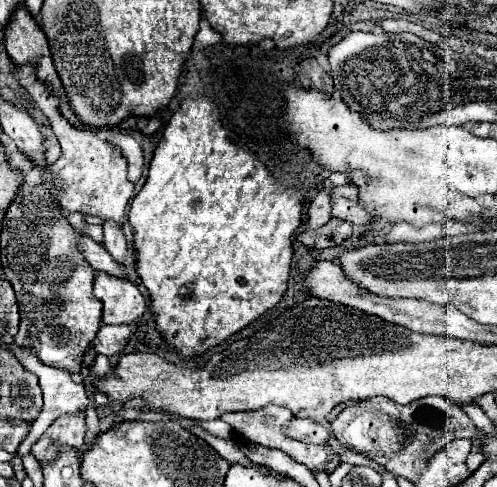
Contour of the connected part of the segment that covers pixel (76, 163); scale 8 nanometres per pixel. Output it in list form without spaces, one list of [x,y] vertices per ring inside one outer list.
[[[16,68],[18,82],[32,94],[34,102],[40,106],[40,110],[48,116],[50,126],[54,130],[54,136],[58,138],[62,146],[62,156],[50,166],[50,170],[64,182],[64,192],[60,194],[60,202],[66,210],[76,210],[82,214],[90,214],[96,218],[102,218],[102,222],[116,222],[118,228],[124,228],[124,216],[128,202],[134,194],[134,184],[126,176],[126,158],[116,146],[110,146],[108,142],[100,140],[96,132],[90,130],[76,130],[58,110],[58,98],[44,88],[42,82],[36,80],[34,68]]]

